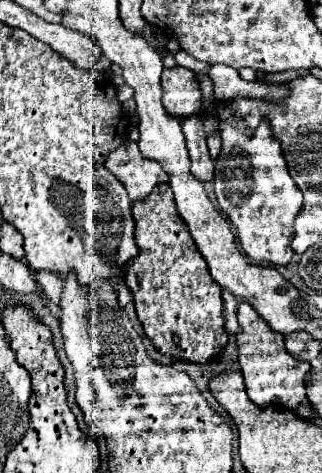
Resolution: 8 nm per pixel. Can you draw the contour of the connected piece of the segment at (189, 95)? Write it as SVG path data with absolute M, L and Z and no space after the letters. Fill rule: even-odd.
M187 67L163 69L161 77L165 109L175 117L197 115L201 109L201 87L197 75Z

